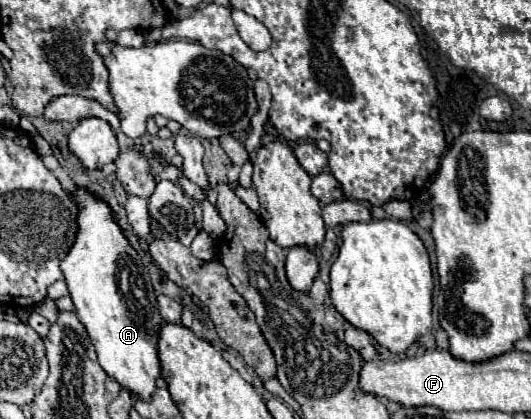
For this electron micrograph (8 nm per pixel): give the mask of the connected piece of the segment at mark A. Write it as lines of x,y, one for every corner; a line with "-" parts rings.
77,189
73,199
81,207
81,215
77,217
79,231
75,245
61,263
61,271
69,285
77,317
87,329
103,371
141,401
151,401
155,381
161,375
157,339
165,323
157,311
151,279
143,269
141,257
113,221
109,205
83,189

